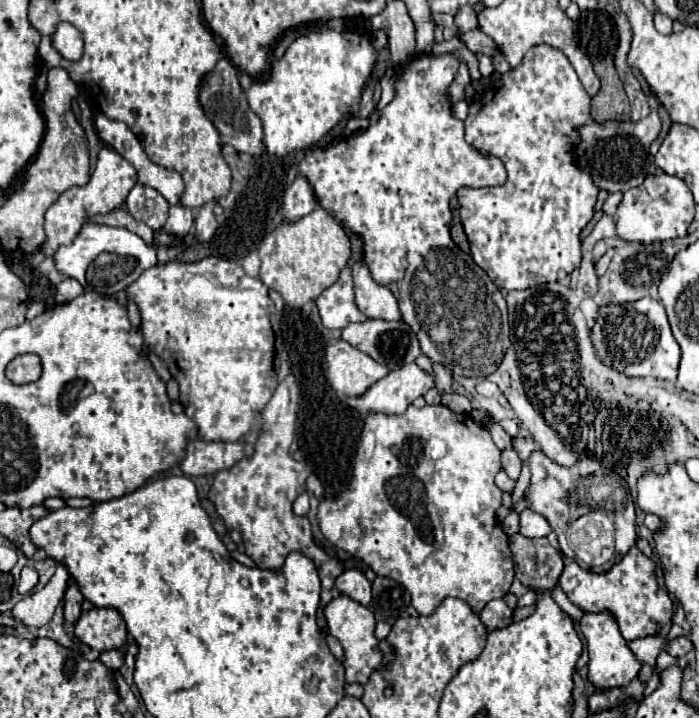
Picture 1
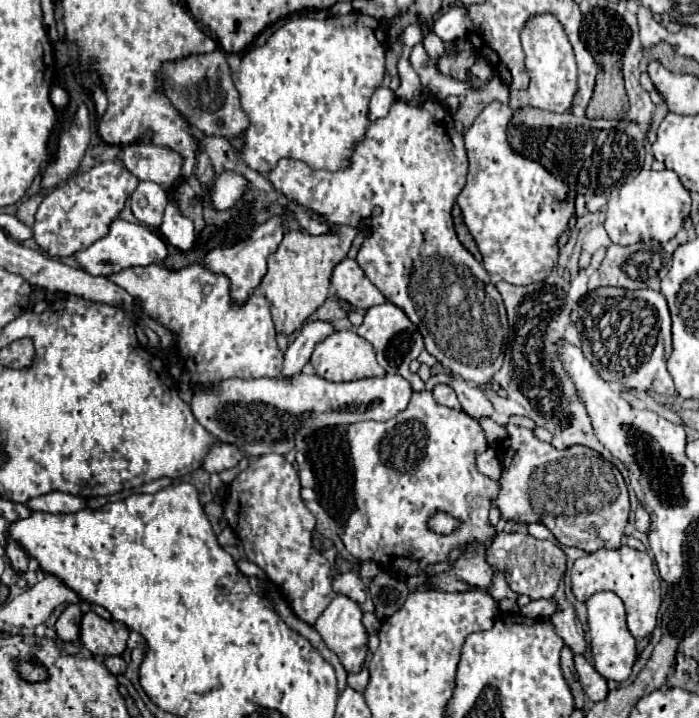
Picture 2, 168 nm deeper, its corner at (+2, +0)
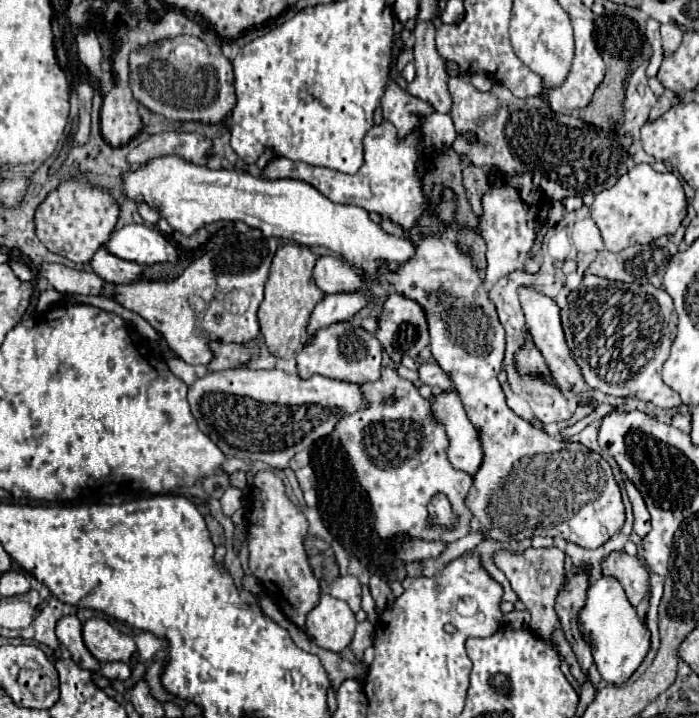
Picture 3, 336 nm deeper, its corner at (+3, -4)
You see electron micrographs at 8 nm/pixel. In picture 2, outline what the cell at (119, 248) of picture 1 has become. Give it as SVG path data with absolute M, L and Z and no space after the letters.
M118 218L112 222L106 238L96 240L92 246L76 252L74 256L86 272L90 272L94 276L110 276L112 272L120 272L130 266L158 264L166 258L166 254L168 254L168 246L160 236L156 236L154 232L150 232L146 226L142 226L138 222L126 222L126 220Z

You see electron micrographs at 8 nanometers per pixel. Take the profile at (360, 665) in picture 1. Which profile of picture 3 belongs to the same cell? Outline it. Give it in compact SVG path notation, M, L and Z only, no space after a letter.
M323 594L319 606L315 606L315 610L311 610L307 616L305 630L317 646L339 654L349 648L355 626L357 622L351 608L343 600L331 594Z

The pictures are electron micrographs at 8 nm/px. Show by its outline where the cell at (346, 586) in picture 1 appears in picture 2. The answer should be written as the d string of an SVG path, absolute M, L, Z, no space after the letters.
M346 572L334 578L334 592L348 596L356 604L364 604L366 600L366 584L356 572Z

